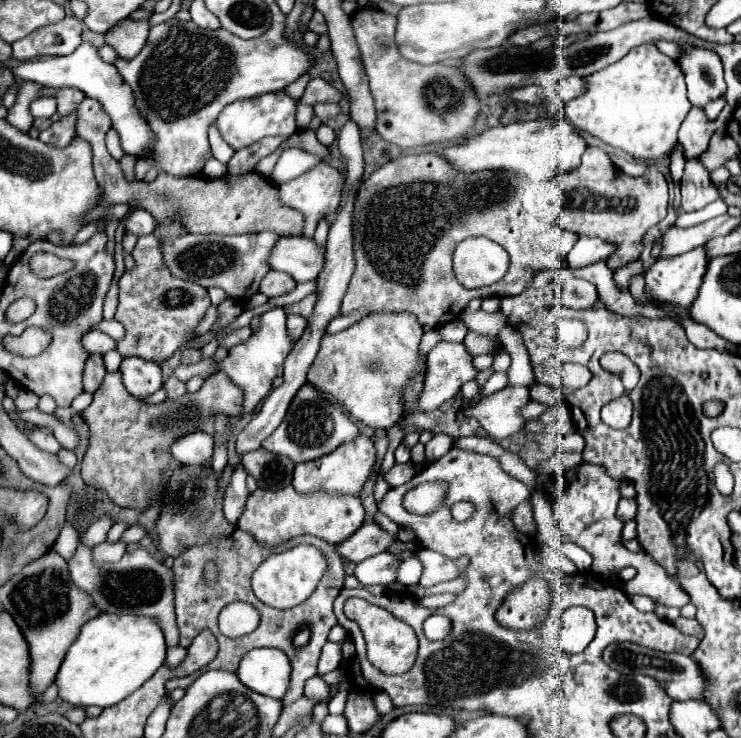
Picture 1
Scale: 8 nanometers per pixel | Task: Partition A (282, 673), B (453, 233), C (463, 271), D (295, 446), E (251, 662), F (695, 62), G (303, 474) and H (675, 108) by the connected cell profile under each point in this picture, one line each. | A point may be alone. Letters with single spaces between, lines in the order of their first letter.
A E
B
C
D
F
G
H

